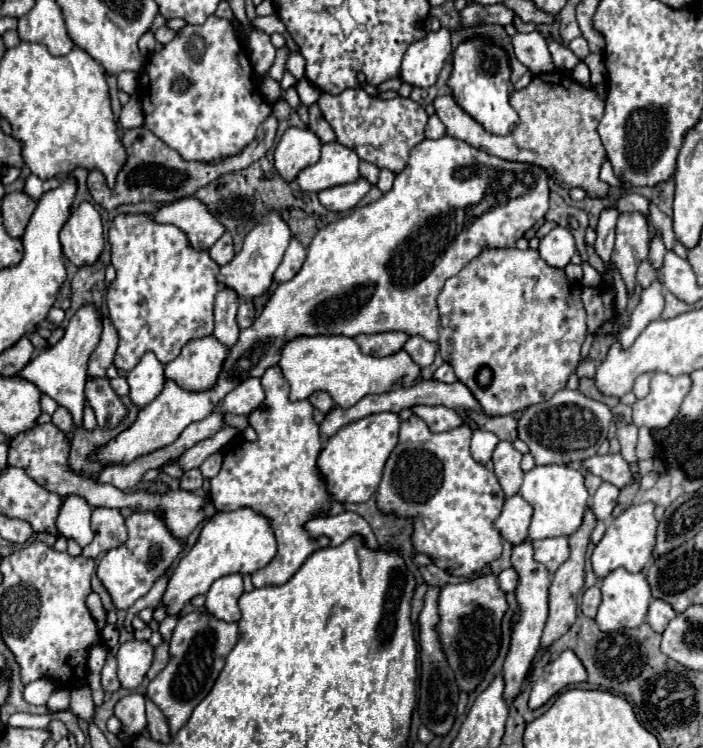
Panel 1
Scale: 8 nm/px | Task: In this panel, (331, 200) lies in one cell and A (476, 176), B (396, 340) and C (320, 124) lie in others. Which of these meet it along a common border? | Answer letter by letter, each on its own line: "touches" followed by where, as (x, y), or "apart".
A: touches (349, 211)
B: apart
C: apart

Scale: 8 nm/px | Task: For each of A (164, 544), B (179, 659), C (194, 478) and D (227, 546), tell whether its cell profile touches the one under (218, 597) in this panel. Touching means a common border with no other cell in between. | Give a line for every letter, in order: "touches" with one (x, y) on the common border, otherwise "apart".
A: apart
B: touches (219, 618)
C: apart
D: touches (222, 576)

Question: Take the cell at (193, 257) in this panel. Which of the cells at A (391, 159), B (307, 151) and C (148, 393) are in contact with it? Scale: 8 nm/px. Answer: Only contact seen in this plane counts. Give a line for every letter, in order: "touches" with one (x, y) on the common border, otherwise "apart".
A: apart
B: apart
C: touches (143, 355)

